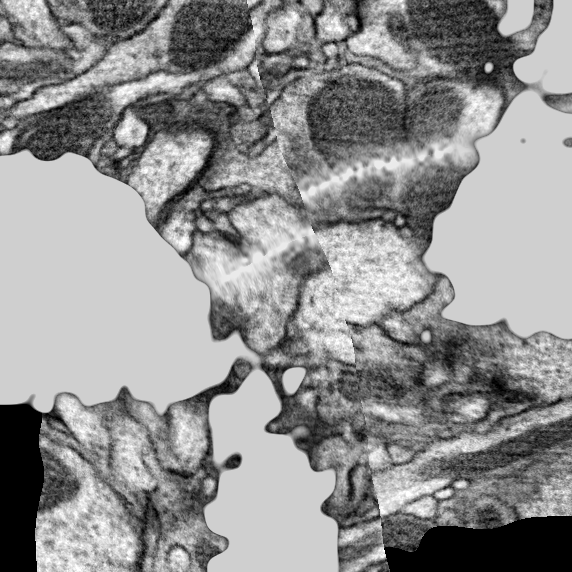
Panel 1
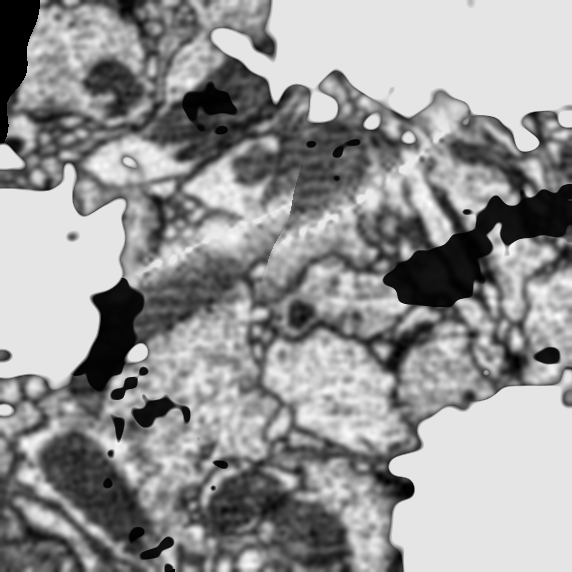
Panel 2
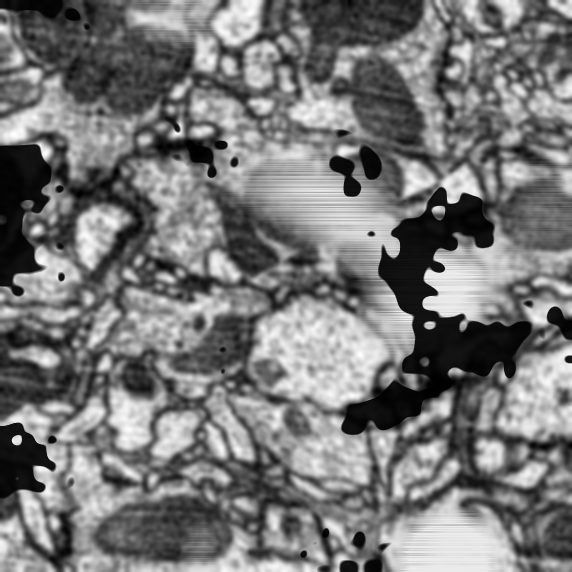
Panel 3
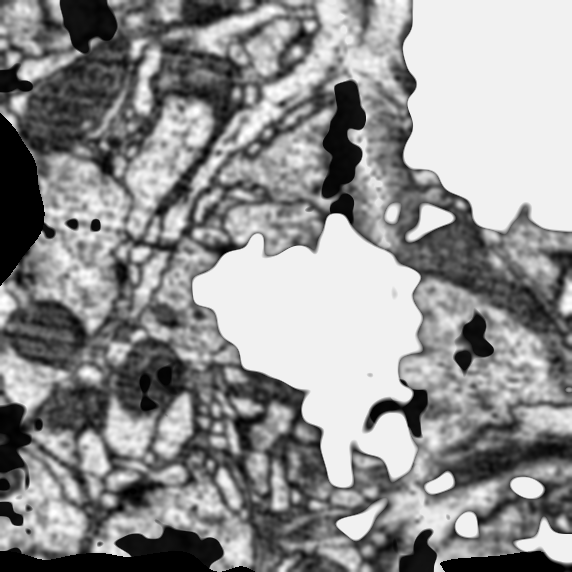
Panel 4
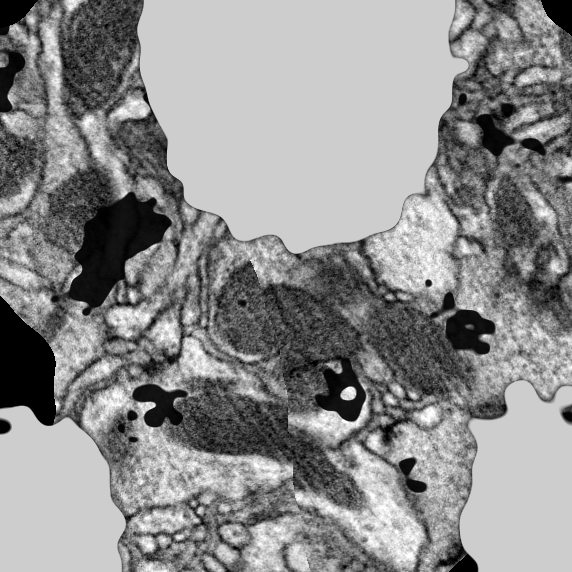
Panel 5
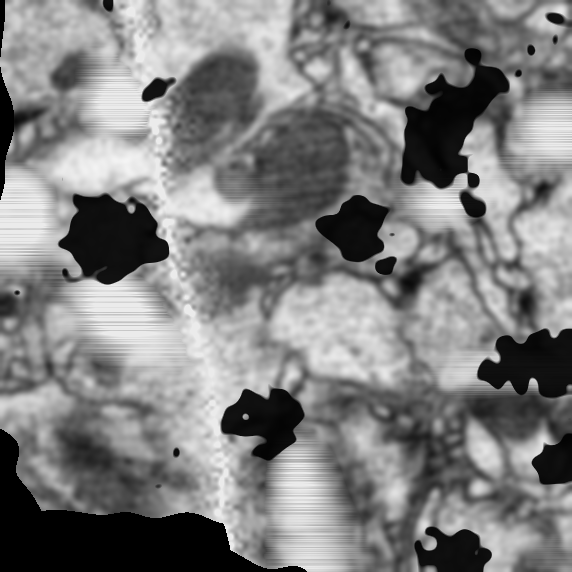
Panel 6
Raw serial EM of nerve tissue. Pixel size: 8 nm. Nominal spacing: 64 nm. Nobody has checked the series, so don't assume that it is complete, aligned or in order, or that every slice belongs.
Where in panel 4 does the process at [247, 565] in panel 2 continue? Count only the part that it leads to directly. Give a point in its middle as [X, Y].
[342, 496]

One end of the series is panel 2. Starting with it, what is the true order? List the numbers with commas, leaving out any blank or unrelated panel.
2, 6, 4, 5, 1, 3

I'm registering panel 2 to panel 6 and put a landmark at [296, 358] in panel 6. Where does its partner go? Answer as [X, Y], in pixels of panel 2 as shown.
[283, 411]

